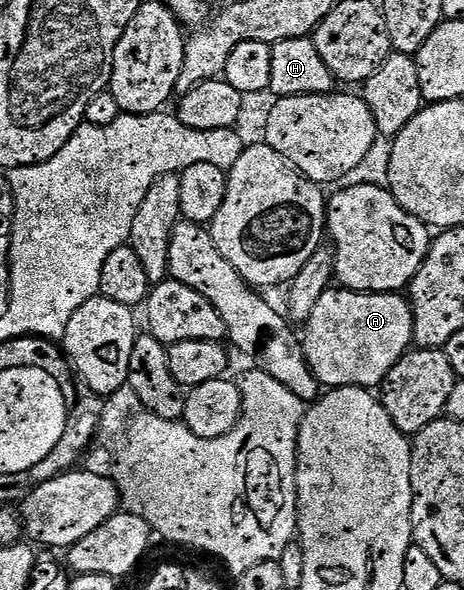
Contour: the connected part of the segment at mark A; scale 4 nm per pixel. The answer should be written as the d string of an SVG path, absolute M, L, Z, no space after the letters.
M335 286L325 290L319 298L313 313L305 323L304 330L305 355L309 367L321 385L328 389L359 387L373 390L380 387L391 368L409 352L414 343L413 307L406 297L397 292L374 294Z

